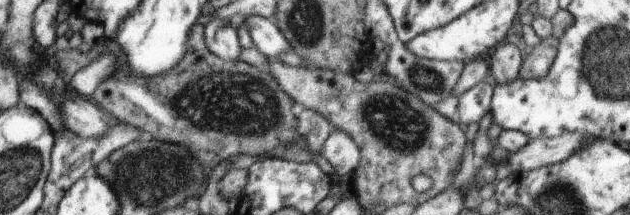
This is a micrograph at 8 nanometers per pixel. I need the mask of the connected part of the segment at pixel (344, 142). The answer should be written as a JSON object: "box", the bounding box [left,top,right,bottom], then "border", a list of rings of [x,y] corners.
{"box":[321,127,360,177],"border":[[[332,127],[327,140],[324,141],[321,154],[333,165],[339,177],[354,170],[360,164],[359,147],[355,141],[341,129]]]}

